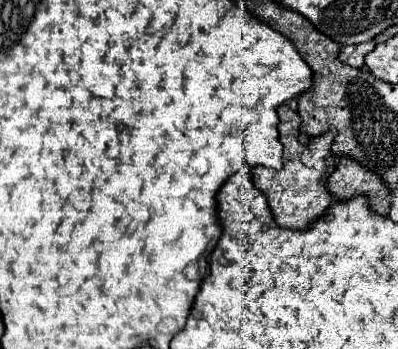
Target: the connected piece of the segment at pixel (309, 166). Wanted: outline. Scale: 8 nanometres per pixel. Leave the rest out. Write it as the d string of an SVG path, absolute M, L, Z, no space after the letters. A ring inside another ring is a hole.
M287 104L279 106L279 140L283 142L283 168L281 170L267 170L257 168L253 170L251 178L253 184L267 196L269 208L273 212L273 218L283 228L309 228L311 222L315 222L329 206L331 206L331 194L327 192L327 176L331 170L327 170L327 162L331 158L331 144L333 144L333 132L317 136L309 142L309 146L299 142L299 126L301 118L297 112L293 112Z

